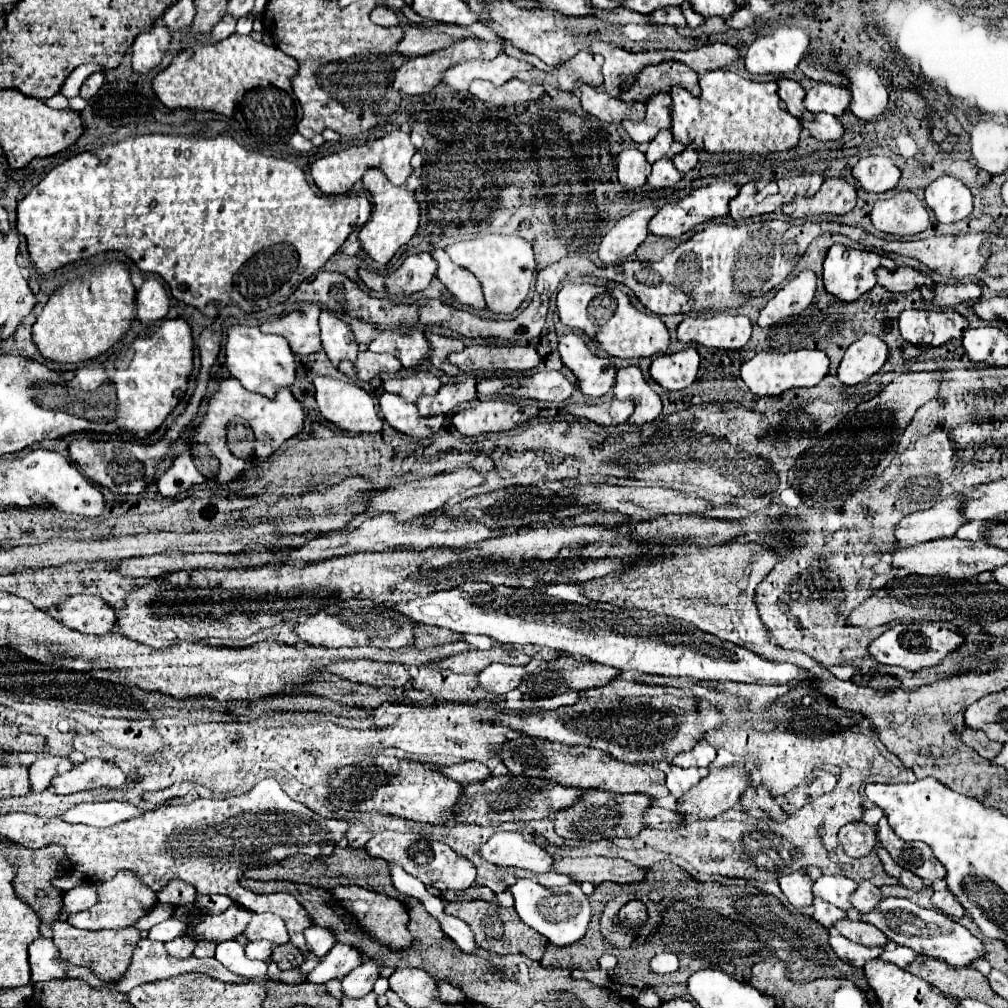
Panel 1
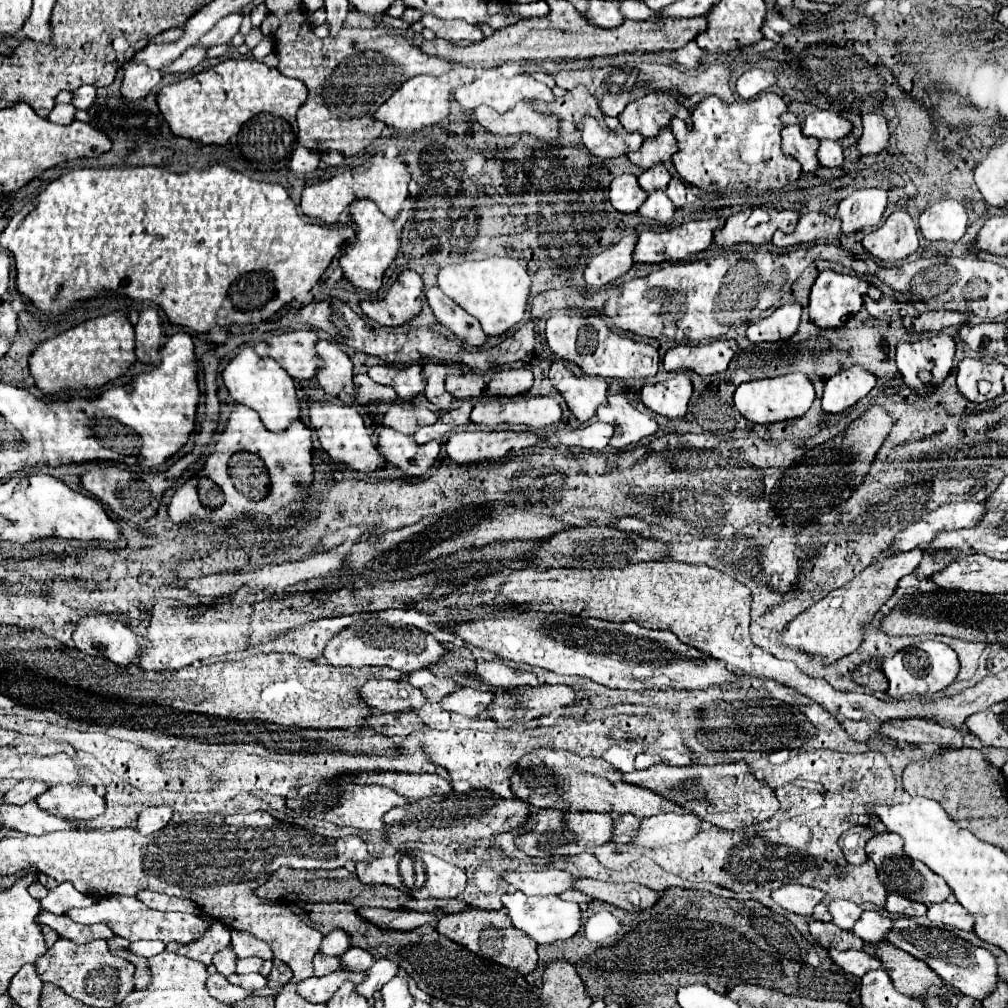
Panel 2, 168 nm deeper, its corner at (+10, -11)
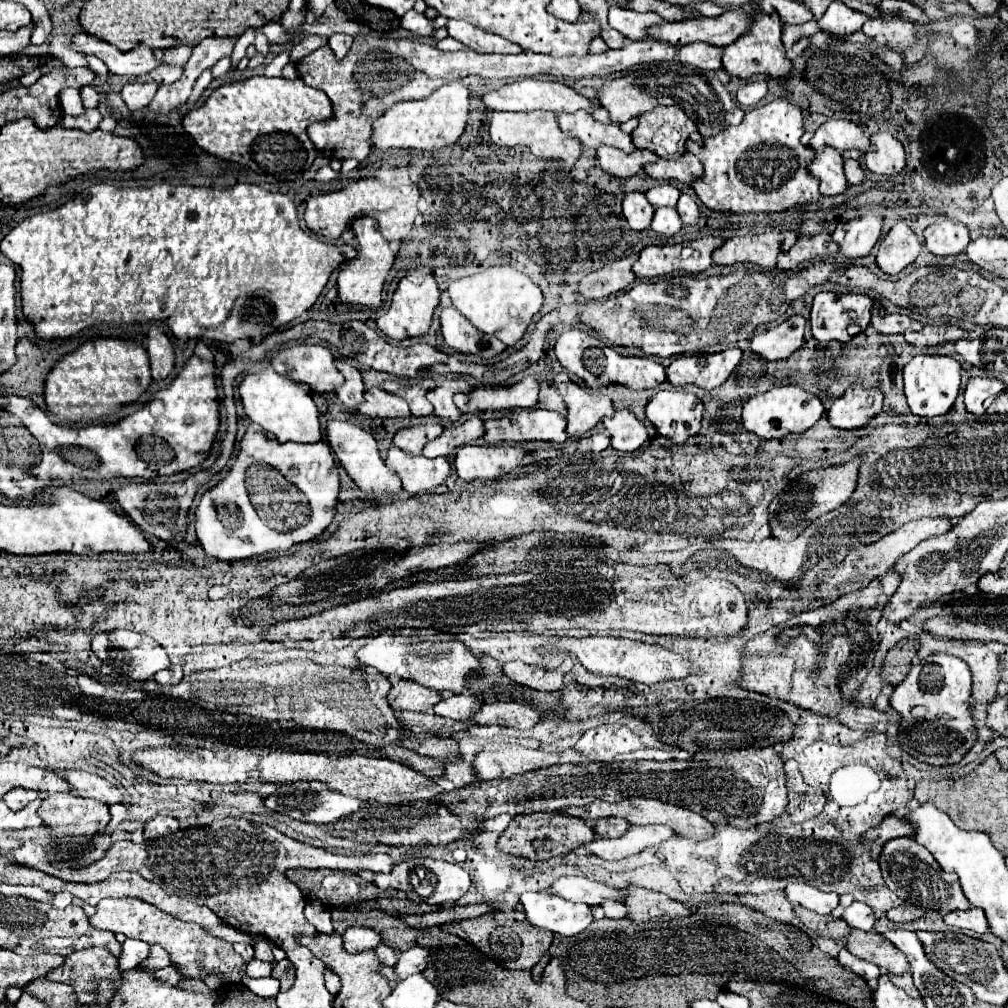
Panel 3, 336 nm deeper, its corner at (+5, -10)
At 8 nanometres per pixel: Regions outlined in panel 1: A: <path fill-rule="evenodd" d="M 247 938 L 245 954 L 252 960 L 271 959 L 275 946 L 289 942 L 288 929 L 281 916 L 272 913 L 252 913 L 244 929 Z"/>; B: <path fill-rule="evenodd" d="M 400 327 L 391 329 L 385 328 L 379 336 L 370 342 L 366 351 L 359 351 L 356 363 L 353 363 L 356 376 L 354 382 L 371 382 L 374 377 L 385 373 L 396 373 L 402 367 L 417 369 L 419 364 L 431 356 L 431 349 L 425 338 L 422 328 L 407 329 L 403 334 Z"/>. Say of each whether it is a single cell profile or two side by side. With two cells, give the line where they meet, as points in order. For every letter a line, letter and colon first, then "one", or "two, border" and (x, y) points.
A: two, border (248, 942), (256, 939), (265, 939), (275, 945)
B: two, border (367, 350), (369, 349), (377, 353), (391, 353), (402, 366)

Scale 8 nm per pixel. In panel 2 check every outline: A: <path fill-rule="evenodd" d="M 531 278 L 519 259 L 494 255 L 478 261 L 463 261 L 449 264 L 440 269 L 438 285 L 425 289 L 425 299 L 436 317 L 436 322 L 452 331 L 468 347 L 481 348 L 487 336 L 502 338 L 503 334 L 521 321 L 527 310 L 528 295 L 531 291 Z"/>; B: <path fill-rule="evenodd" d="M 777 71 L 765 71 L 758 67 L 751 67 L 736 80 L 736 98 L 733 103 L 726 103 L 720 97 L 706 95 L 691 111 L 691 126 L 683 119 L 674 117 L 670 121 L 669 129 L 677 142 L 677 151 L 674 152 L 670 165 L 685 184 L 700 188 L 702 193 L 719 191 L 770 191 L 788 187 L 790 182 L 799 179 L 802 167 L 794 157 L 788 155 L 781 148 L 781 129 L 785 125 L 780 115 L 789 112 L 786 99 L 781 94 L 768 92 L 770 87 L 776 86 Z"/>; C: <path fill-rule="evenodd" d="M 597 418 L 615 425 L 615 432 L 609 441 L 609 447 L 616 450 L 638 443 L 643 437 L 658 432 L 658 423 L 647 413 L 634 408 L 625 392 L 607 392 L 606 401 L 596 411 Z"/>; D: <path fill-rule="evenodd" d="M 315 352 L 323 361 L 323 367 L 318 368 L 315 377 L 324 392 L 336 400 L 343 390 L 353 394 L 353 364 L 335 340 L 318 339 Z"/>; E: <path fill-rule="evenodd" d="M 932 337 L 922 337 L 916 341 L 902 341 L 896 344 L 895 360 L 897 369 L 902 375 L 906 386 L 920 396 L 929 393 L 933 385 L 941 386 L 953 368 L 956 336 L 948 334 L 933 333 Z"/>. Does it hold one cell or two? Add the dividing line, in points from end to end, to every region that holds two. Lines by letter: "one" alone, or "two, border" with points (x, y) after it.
A: two, border (438, 284), (438, 287), (447, 296), (455, 300), (478, 321), (478, 324), (487, 335)
B: two, border (767, 91), (758, 93), (749, 99), (737, 98)
C: one
D: one
E: one

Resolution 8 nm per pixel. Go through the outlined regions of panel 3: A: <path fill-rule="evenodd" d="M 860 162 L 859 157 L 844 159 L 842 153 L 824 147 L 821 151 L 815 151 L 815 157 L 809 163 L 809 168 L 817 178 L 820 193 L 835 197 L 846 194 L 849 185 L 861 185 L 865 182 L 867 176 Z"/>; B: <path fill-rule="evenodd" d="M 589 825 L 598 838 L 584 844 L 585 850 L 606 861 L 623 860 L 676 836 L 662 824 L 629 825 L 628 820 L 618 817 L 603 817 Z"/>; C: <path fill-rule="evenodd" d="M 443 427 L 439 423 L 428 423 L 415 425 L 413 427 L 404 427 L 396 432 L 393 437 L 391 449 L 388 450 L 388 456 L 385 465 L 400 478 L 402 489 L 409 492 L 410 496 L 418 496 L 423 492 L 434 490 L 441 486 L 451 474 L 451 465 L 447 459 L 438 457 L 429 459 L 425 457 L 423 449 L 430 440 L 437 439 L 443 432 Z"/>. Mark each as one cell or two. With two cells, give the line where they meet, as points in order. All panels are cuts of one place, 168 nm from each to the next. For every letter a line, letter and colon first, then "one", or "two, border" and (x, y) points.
A: two, border (844, 159), (843, 171), (850, 184)
B: two, border (630, 825), (617, 837), (598, 837)
C: two, border (392, 445), (409, 454), (423, 455)

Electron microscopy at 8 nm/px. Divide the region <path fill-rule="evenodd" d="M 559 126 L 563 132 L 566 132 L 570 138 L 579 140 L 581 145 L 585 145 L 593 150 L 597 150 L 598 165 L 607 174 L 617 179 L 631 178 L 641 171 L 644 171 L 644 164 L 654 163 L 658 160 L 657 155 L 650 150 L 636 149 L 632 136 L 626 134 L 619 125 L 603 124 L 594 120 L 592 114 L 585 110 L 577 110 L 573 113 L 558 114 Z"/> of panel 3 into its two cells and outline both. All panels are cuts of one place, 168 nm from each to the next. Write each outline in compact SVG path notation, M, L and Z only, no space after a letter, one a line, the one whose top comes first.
M585 110L558 114L559 126L570 138L579 140L581 145L599 149L603 145L612 146L626 153L636 150L632 136L626 134L619 125L603 124L594 120L592 114Z
M607 145L596 150L600 168L617 179L636 176L644 171L644 164L654 163L658 160L657 155L651 153L650 150L636 149L632 153L626 153Z

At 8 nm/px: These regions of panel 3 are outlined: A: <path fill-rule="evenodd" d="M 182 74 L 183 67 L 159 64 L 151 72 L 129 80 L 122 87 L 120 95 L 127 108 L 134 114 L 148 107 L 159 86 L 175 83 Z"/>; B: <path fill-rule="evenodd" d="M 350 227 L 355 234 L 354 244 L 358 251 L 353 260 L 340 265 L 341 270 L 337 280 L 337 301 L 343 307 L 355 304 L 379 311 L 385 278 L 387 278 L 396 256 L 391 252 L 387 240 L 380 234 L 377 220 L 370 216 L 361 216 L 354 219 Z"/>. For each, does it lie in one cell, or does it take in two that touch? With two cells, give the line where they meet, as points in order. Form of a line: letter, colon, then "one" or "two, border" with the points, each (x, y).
A: two, border (131, 80), (138, 82), (153, 81), (158, 86)
B: one

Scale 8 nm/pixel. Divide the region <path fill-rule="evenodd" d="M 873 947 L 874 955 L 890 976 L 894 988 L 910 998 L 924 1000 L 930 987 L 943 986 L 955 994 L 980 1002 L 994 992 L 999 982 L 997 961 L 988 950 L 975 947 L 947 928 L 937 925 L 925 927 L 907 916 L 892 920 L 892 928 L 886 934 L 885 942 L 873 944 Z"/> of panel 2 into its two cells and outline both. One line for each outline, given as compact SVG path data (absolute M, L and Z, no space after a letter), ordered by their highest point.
M899 916L892 920L892 928L886 934L885 943L924 961L947 985L953 985L954 989L960 990L961 995L977 999L978 1002L994 992L999 982L997 961L992 953L955 936L947 928L937 925L925 927L915 922L914 918Z
M885 942L873 944L873 947L874 955L890 976L894 988L903 995L924 1000L933 986L943 986L961 995L960 990L954 989L953 985L947 985L924 961L916 959L906 951Z

